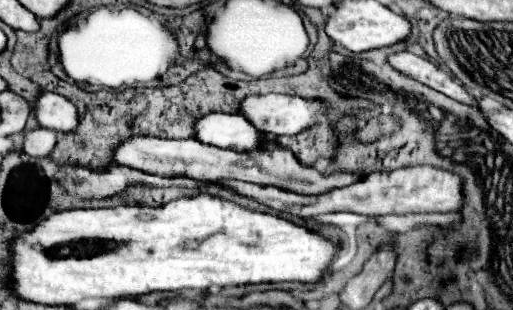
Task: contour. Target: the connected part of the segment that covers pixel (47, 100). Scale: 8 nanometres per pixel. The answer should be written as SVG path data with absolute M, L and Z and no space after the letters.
M42 92L38 98L38 110L36 110L38 122L44 128L56 130L56 132L72 132L80 124L80 116L76 106L54 92Z

